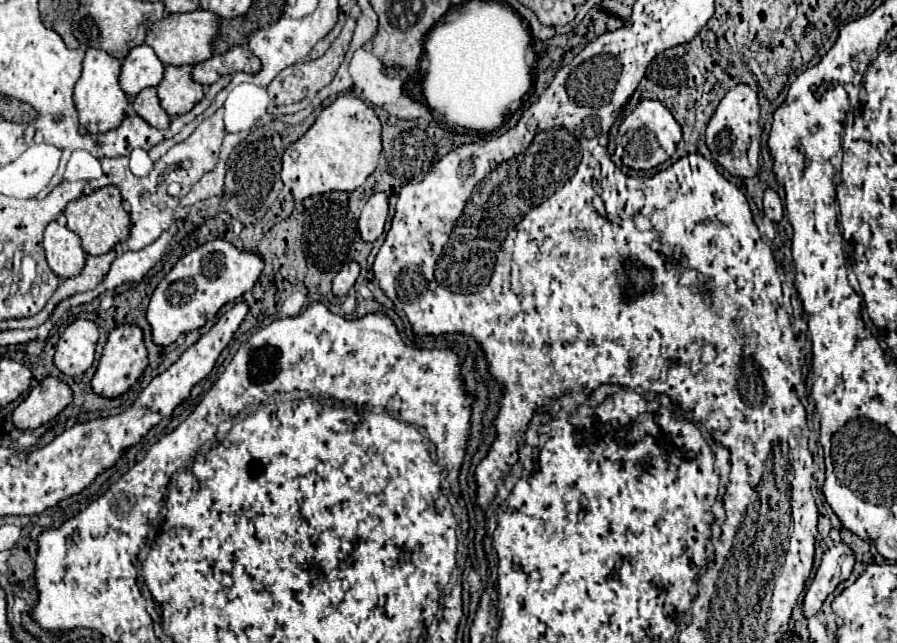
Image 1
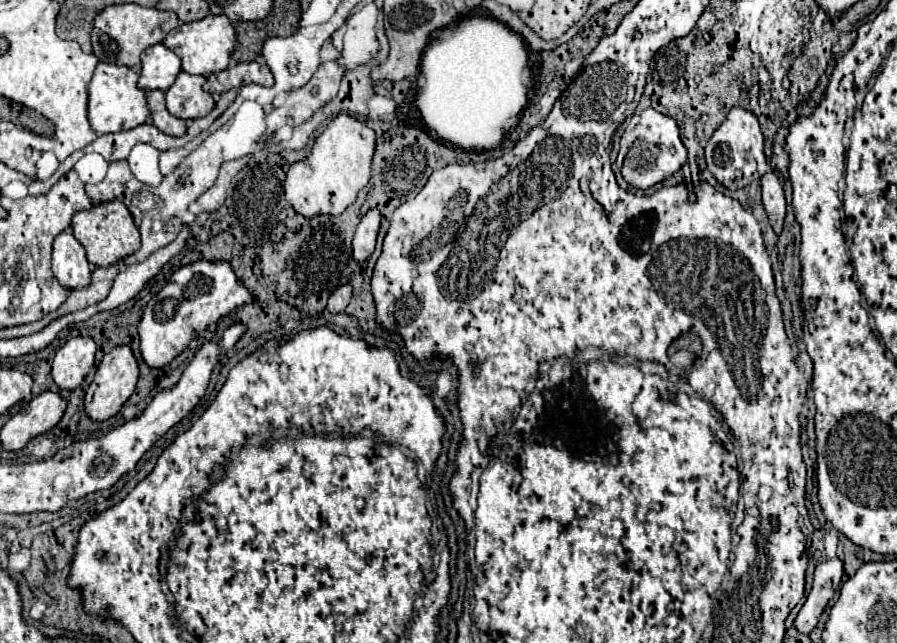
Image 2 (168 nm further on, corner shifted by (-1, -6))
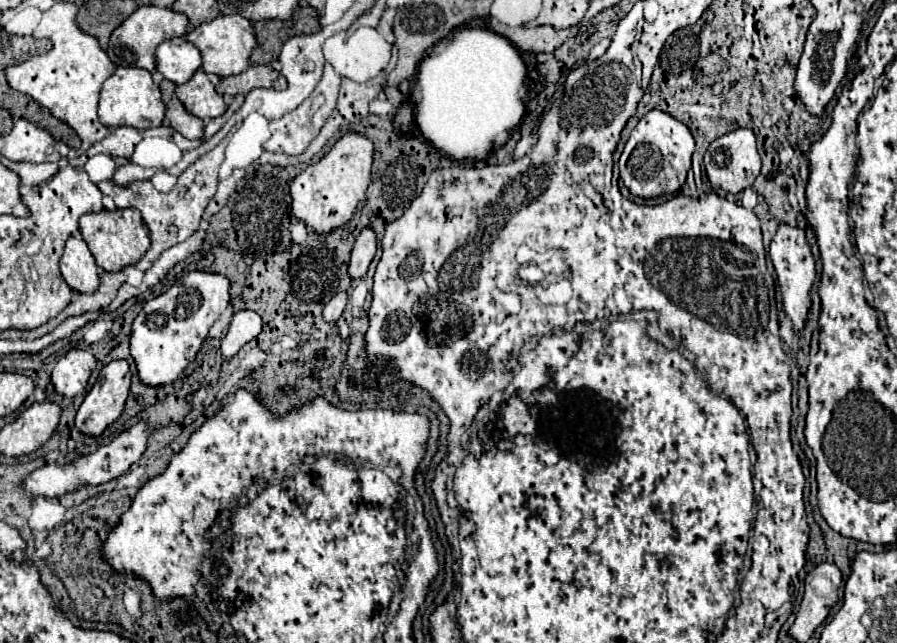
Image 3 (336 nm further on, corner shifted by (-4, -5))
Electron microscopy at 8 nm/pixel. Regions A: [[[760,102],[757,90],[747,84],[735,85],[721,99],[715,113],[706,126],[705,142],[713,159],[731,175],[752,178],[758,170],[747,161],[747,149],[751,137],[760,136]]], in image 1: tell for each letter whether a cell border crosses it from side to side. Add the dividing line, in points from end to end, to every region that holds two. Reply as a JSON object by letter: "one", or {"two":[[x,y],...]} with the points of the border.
{"A":"one"}

